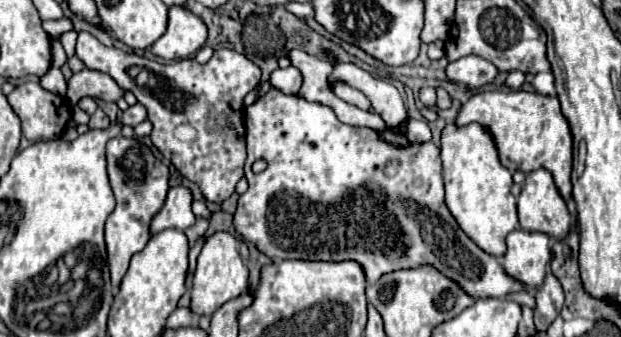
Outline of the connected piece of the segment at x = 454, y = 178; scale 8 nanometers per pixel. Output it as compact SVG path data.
M449 122L441 132L441 160L445 180L445 204L461 230L487 254L503 256L505 238L519 228L517 202L511 194L511 172L499 162L499 152L491 132L481 124L457 126Z

